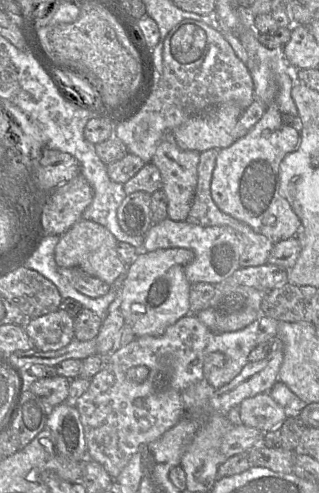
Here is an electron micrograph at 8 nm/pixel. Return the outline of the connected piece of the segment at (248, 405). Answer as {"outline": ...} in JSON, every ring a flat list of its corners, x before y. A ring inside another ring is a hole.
{"outline":[[269,392,247,398,239,405,240,417,244,425,265,433,279,426,285,419,284,408]]}

